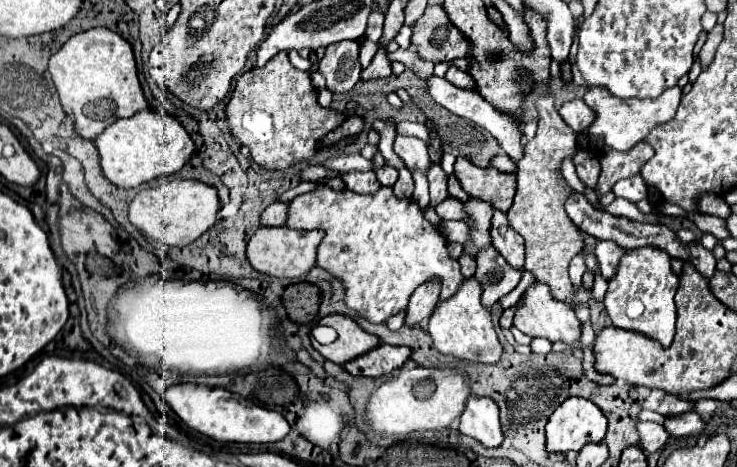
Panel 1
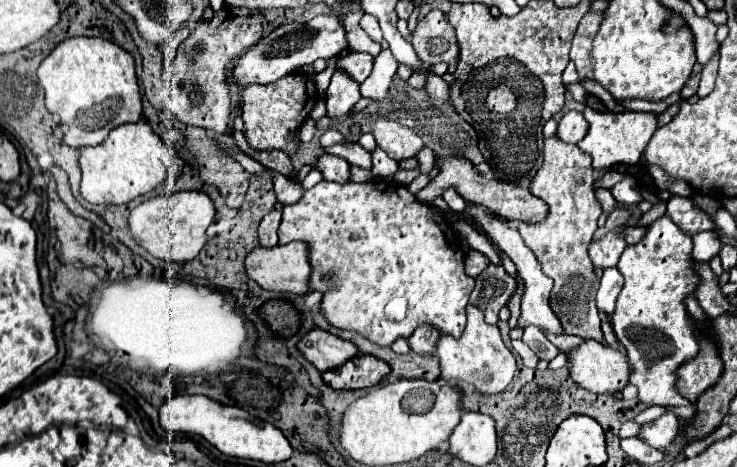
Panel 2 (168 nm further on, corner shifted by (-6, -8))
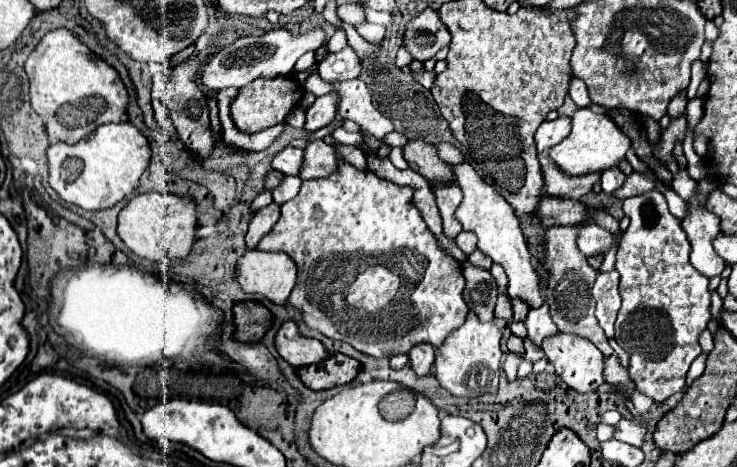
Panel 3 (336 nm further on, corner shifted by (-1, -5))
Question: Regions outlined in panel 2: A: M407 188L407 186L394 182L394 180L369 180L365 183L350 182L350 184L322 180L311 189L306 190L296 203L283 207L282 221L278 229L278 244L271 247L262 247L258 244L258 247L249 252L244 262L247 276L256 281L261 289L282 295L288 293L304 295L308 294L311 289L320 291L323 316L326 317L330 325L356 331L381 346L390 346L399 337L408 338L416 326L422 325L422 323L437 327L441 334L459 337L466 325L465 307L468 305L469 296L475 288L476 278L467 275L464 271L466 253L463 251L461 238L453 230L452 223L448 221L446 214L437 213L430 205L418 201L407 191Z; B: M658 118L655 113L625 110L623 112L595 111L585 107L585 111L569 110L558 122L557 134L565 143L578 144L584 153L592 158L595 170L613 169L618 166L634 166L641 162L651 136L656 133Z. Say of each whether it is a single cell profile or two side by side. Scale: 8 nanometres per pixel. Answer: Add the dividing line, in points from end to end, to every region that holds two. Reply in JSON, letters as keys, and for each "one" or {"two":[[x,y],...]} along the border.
{"A":{"two":[[278,244],[302,241],[307,246],[310,264],[309,286],[311,288]]},"B":{"two":[[582,112],[589,125],[587,132],[578,141],[578,144]]}}

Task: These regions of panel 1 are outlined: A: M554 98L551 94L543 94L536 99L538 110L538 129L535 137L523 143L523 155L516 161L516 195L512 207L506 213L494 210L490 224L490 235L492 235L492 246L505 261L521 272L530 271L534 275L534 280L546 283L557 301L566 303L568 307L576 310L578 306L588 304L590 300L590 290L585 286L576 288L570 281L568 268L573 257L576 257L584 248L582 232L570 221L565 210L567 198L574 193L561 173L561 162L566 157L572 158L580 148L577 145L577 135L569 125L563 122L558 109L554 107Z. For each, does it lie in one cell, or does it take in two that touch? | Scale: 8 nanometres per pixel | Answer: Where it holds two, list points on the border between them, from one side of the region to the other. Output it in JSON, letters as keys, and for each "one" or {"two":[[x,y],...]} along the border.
{"A":{"two":[[506,214],[508,224],[523,241],[524,270]]}}

